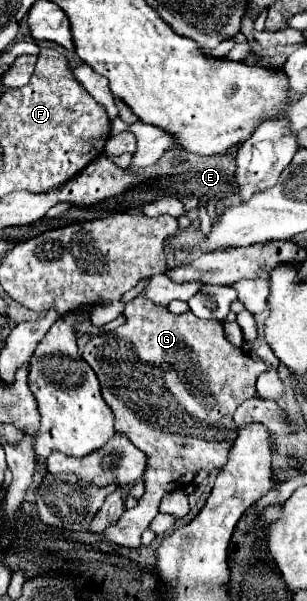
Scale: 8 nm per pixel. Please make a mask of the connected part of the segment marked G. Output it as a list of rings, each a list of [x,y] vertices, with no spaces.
[[[144,295],[130,301],[122,315],[126,321],[110,333],[92,337],[86,343],[82,357],[94,369],[100,381],[102,397],[114,413],[116,431],[126,435],[128,441],[148,457],[148,467],[144,473],[146,491],[138,505],[134,509],[126,509],[114,525],[106,527],[98,535],[114,545],[140,547],[140,535],[158,515],[162,495],[184,489],[188,483],[192,483],[198,469],[218,471],[224,467],[228,451],[238,435],[232,413],[240,403],[256,395],[256,379],[266,371],[266,365],[228,343],[220,321],[198,319],[192,313],[174,315],[166,307],[148,301]]]

